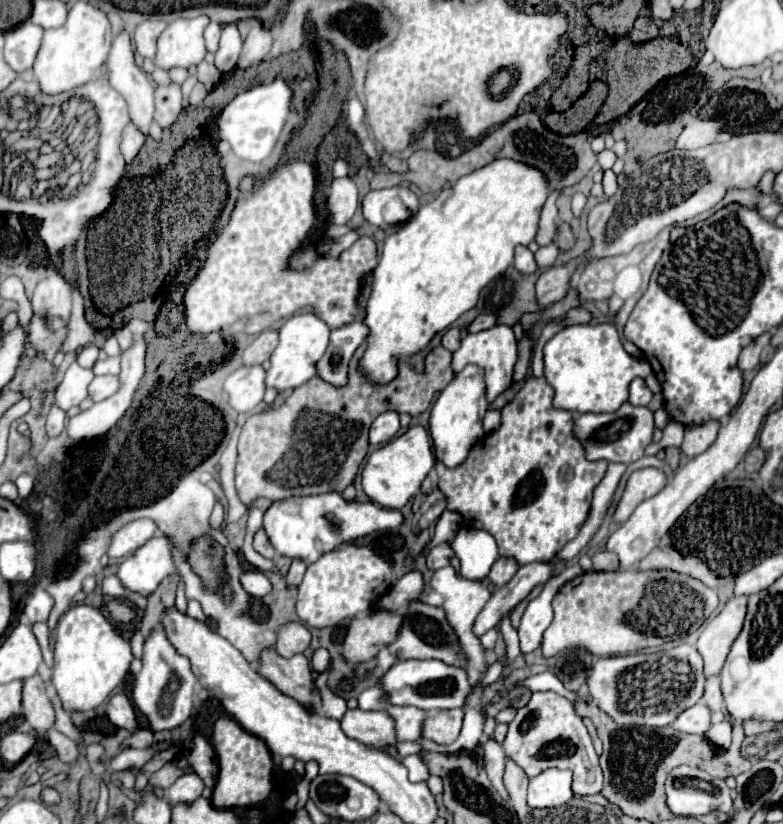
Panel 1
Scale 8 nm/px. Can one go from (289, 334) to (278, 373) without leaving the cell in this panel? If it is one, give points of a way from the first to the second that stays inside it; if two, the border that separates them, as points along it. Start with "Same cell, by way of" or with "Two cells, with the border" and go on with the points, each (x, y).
Same cell, by way of (284, 354)

